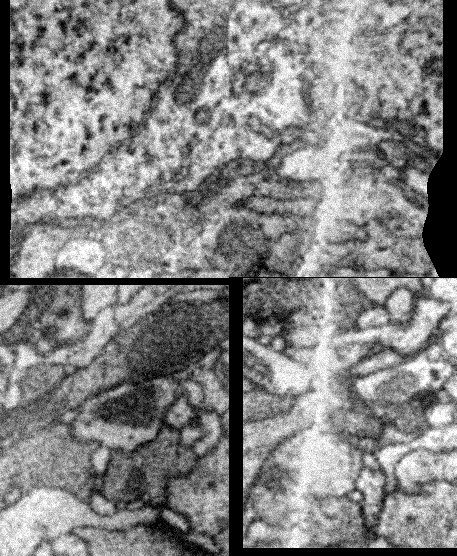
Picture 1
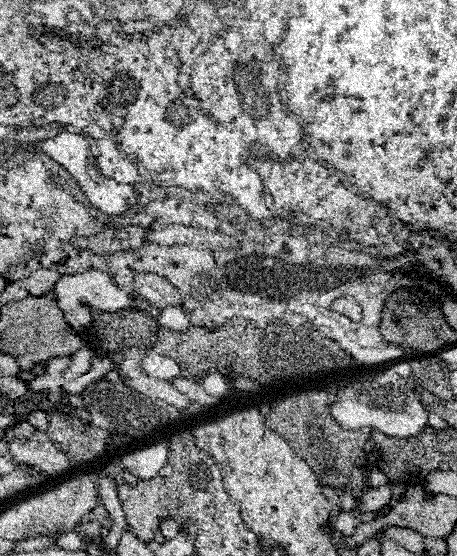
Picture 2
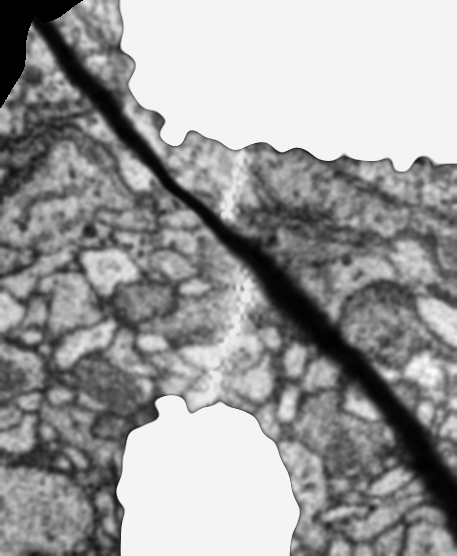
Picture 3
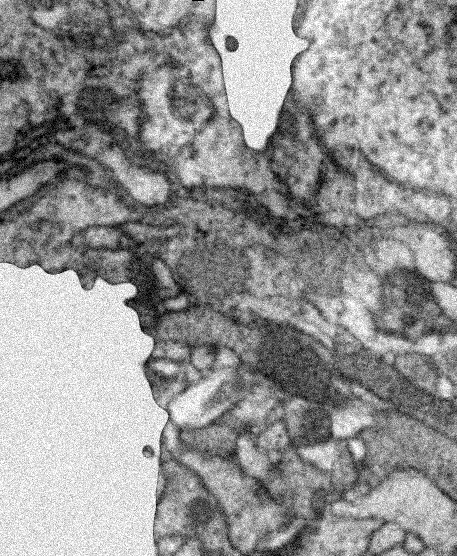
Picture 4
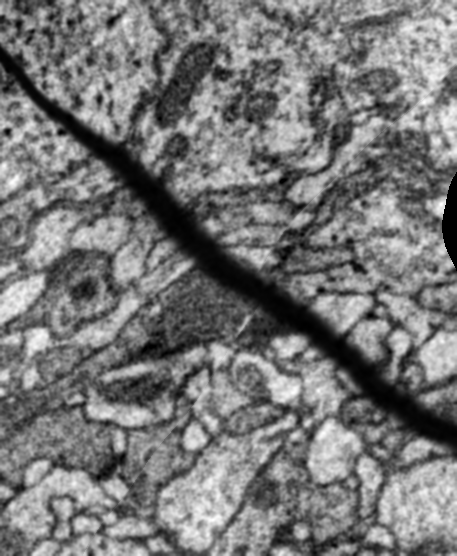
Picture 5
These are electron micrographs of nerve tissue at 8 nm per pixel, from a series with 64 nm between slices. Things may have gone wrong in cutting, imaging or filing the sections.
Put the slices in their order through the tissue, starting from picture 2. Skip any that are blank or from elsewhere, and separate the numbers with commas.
2, 3, 5, 1, 4

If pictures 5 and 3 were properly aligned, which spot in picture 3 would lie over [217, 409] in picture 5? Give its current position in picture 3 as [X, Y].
[272, 384]

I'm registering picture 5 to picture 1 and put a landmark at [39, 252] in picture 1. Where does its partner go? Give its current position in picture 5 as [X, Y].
[49, 239]

